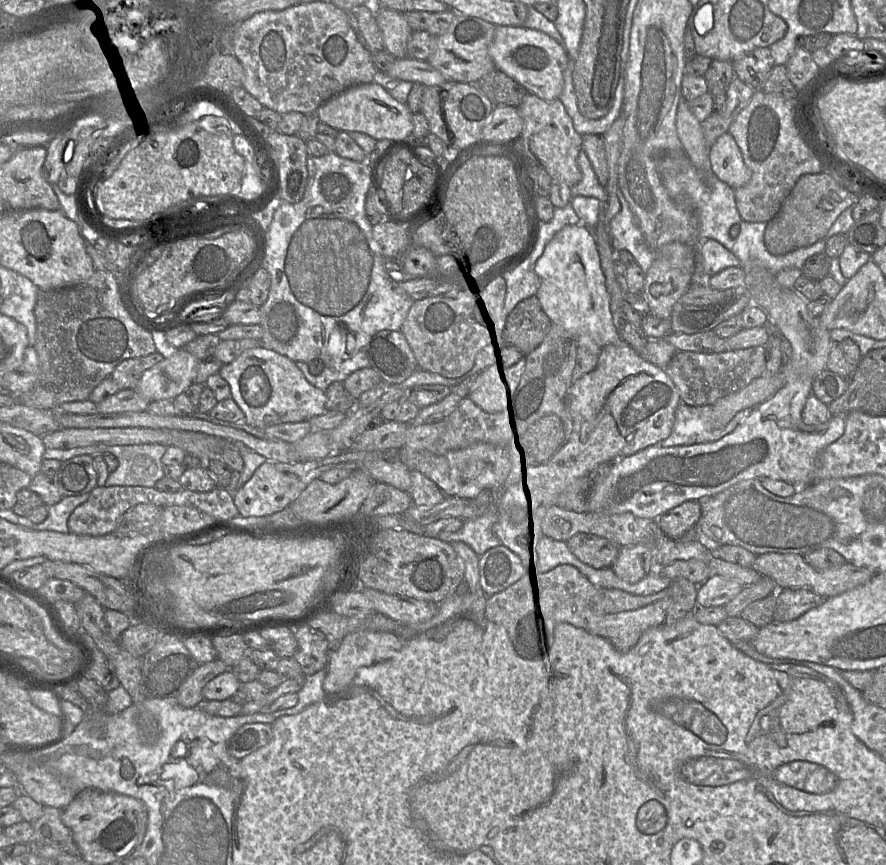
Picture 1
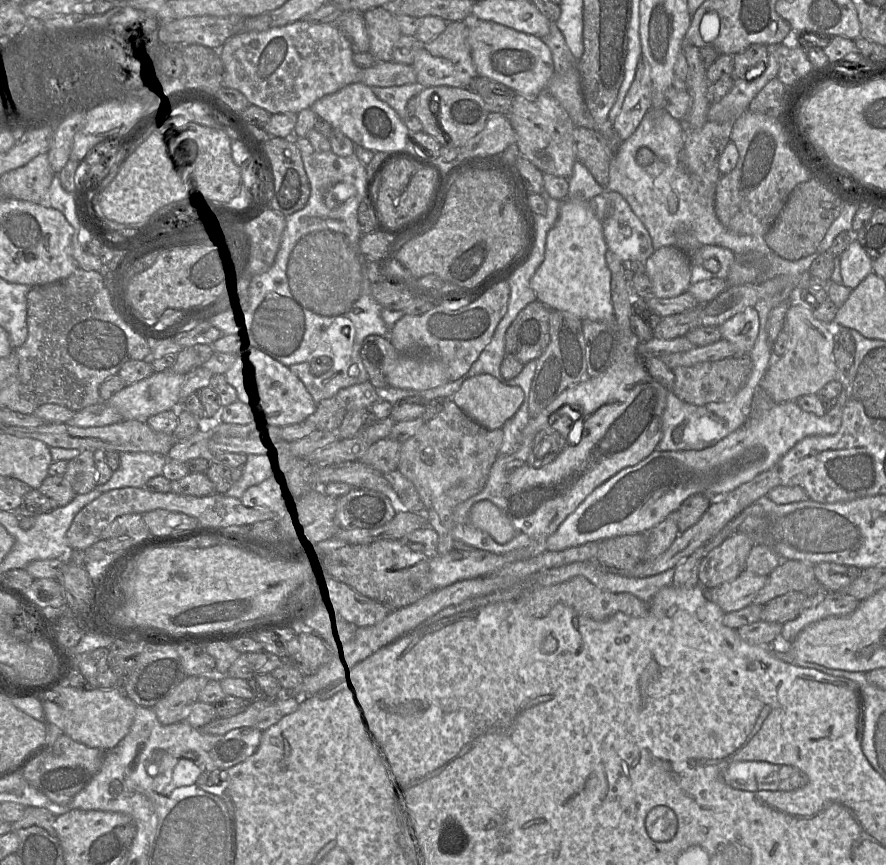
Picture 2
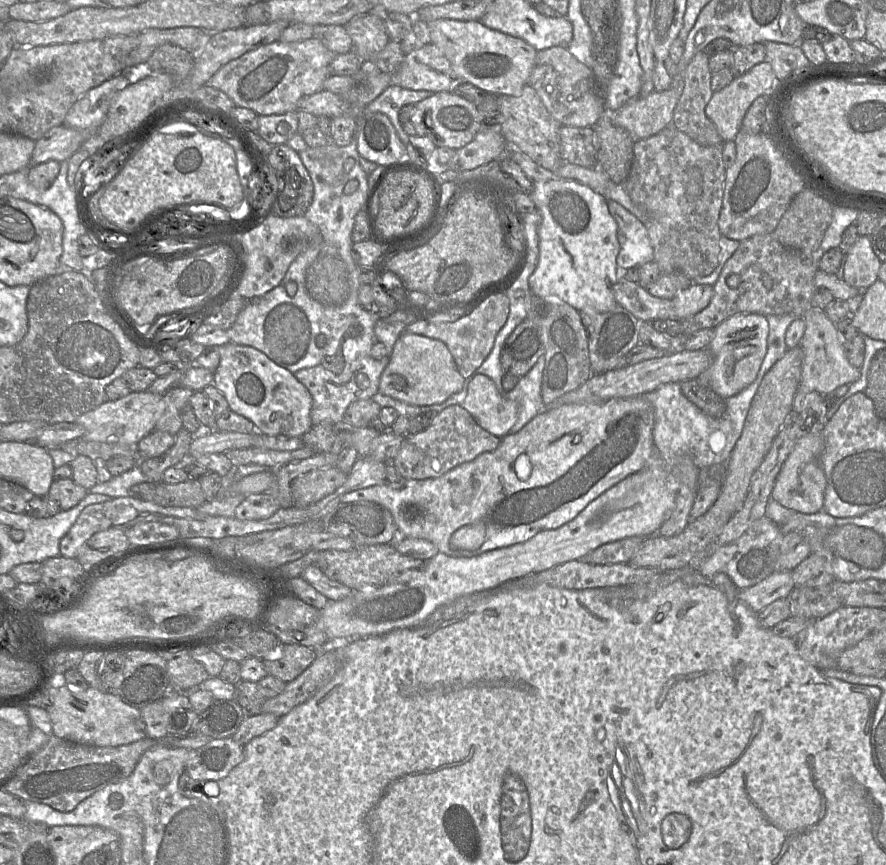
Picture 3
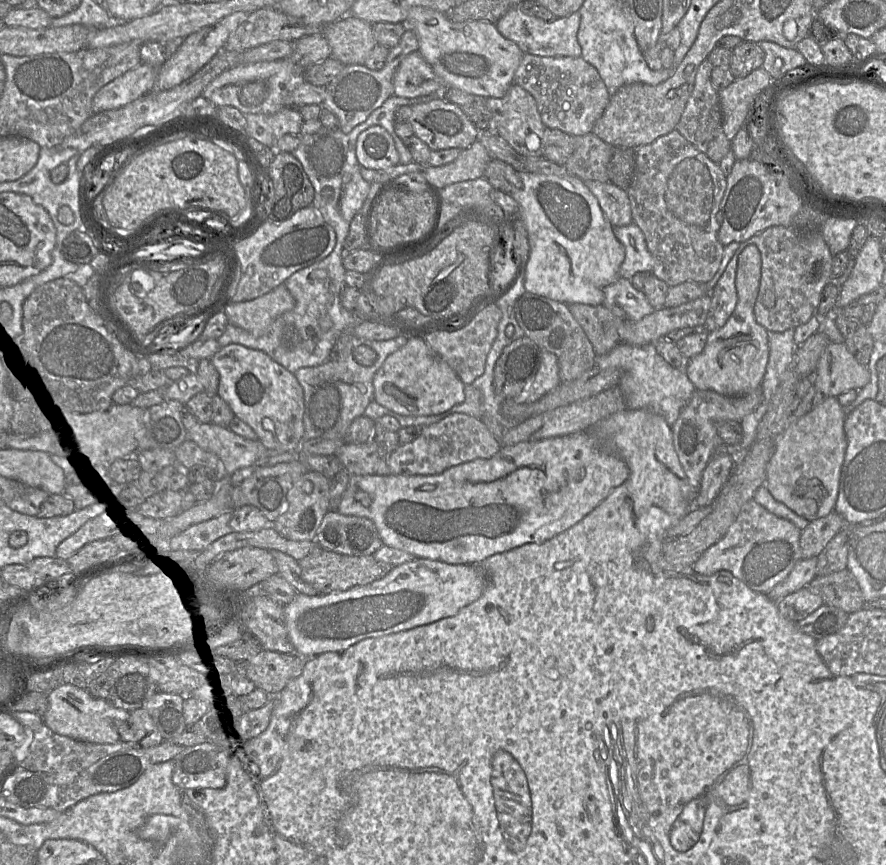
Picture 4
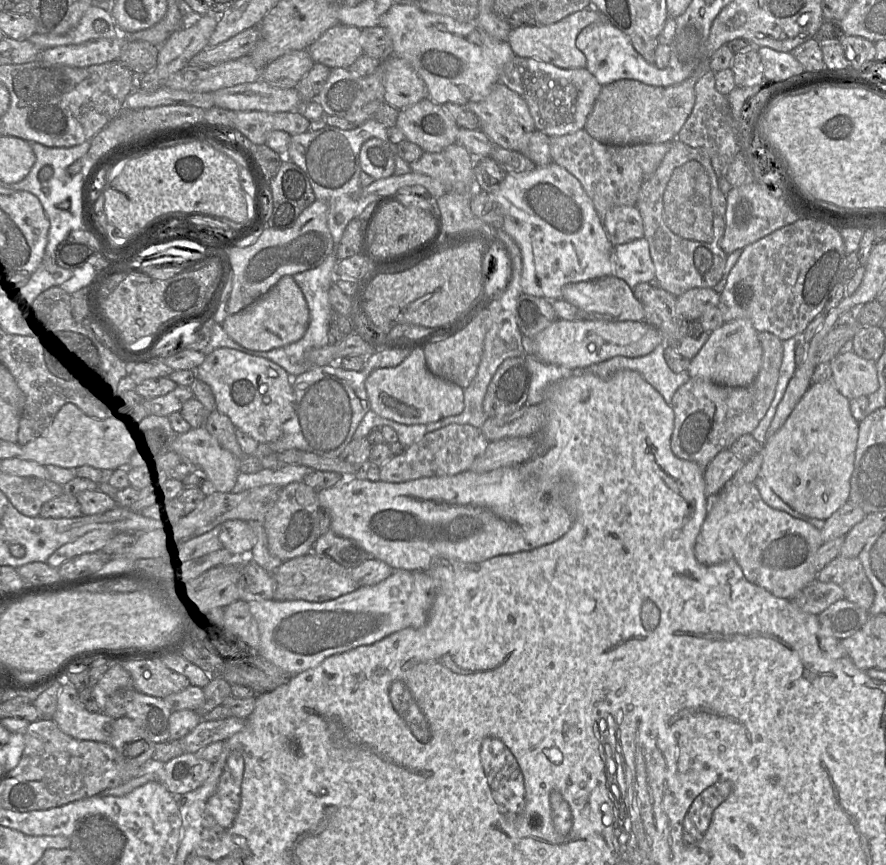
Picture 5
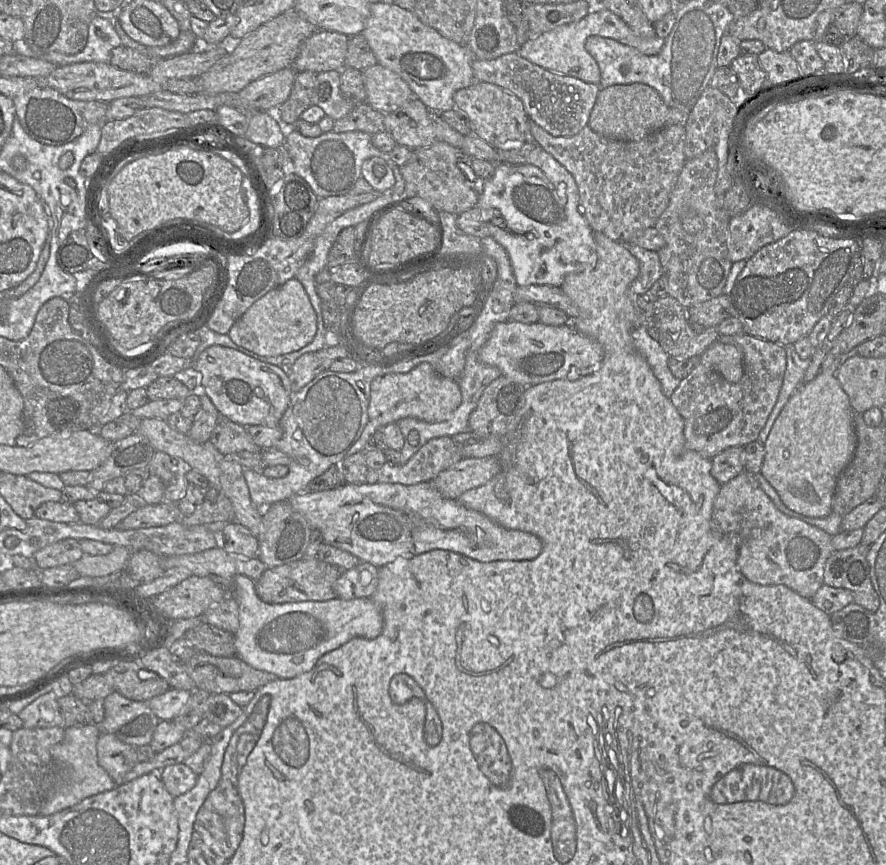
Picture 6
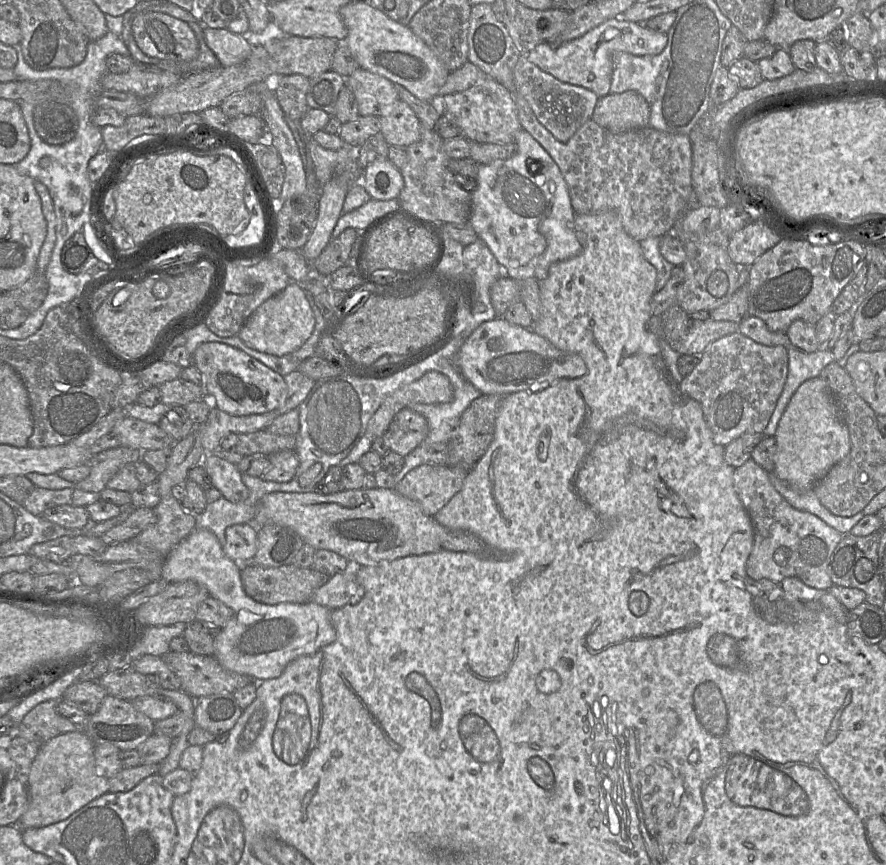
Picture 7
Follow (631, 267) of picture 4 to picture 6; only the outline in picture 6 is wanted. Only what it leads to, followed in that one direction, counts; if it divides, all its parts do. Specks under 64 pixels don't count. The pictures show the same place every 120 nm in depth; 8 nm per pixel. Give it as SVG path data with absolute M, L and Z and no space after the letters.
M625 244L630 253L639 261L639 274L630 285L632 296L646 293L662 275L657 251L651 251L635 244Z

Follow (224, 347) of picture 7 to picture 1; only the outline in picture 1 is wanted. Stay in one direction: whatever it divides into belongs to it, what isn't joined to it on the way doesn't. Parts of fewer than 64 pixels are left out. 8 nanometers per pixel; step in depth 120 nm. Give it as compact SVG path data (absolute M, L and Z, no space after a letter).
M256 347L243 351L217 372L229 385L231 398L253 427L309 421L326 411L324 391L311 385L295 362L273 350Z

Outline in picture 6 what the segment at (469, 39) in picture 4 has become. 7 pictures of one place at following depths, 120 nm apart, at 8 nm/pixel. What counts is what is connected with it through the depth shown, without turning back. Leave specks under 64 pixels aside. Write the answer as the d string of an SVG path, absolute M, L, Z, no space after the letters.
M386 1L373 3L362 34L374 53L377 63L398 74L408 84L414 96L432 112L455 109L454 93L475 82L472 71L474 57L468 46L460 45L423 24L413 10L403 9Z

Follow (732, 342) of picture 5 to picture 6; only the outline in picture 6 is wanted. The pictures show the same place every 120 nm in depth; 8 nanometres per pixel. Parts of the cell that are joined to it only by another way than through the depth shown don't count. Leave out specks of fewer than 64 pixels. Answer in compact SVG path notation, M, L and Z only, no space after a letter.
M718 340L702 353L699 361L731 383L739 382L744 373L742 351L735 345Z

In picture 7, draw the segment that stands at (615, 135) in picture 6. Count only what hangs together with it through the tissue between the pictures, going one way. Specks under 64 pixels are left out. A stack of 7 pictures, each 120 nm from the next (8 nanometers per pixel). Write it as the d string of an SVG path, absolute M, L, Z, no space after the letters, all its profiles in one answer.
M633 90L609 93L599 97L592 119L612 132L643 128L649 126L650 105L642 95Z

